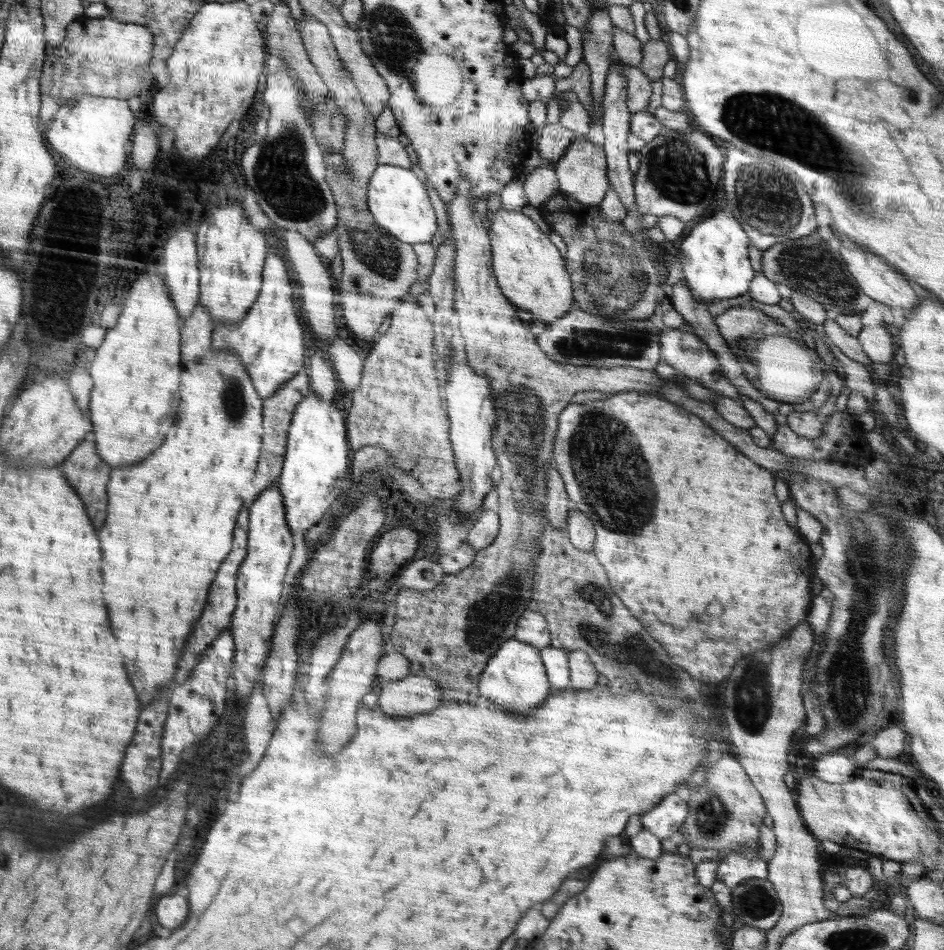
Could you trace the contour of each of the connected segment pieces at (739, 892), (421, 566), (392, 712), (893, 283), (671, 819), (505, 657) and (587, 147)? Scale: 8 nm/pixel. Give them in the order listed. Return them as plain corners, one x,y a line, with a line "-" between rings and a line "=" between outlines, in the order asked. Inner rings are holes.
747,878
742,884
732,888
732,914
735,918
742,919
744,925
757,929
773,929
781,917
783,906
773,884
766,878
=
427,559
412,561
395,576
395,584
400,588
413,588
426,592
437,587
447,575
438,562
=
410,674
400,681
380,685
377,709
391,717
414,717
434,711
444,700
432,678
=
840,248
840,254
846,260
848,271
852,274
862,292
875,302
885,304
886,308
902,308
906,315
910,314
911,310
919,305
918,296
912,292
910,284
900,274
890,270
888,264
882,258
878,258
876,254
868,254
862,248
=
674,792
662,797
657,805
642,814
640,820
644,830
662,840
680,831
682,823
688,817
688,811
688,803
=
514,638
503,642
482,671
479,692
480,696
496,702
510,714
528,714
532,708
538,708
552,692
541,659
541,649
=
578,135
573,138
572,144
566,152
554,163
555,175
559,182
559,190
576,198
578,203
588,206
599,206
604,195
611,188
608,180
606,157
603,148
595,146
587,135

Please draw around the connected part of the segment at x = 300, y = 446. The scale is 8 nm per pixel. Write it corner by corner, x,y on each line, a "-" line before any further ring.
310,389
295,408
287,432
282,472
277,478
284,499
286,522
293,534
304,534
310,540
314,537
316,524
342,494
340,488
350,462
350,449
345,418
340,410
333,400
325,402
320,394

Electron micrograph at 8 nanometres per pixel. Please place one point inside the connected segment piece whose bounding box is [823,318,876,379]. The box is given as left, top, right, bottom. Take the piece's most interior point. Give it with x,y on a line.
848,345

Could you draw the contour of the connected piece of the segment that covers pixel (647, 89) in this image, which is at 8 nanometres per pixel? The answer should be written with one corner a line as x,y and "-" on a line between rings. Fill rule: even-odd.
638,66
626,67
623,70
627,78
627,107
631,114
646,111
654,89
653,82

